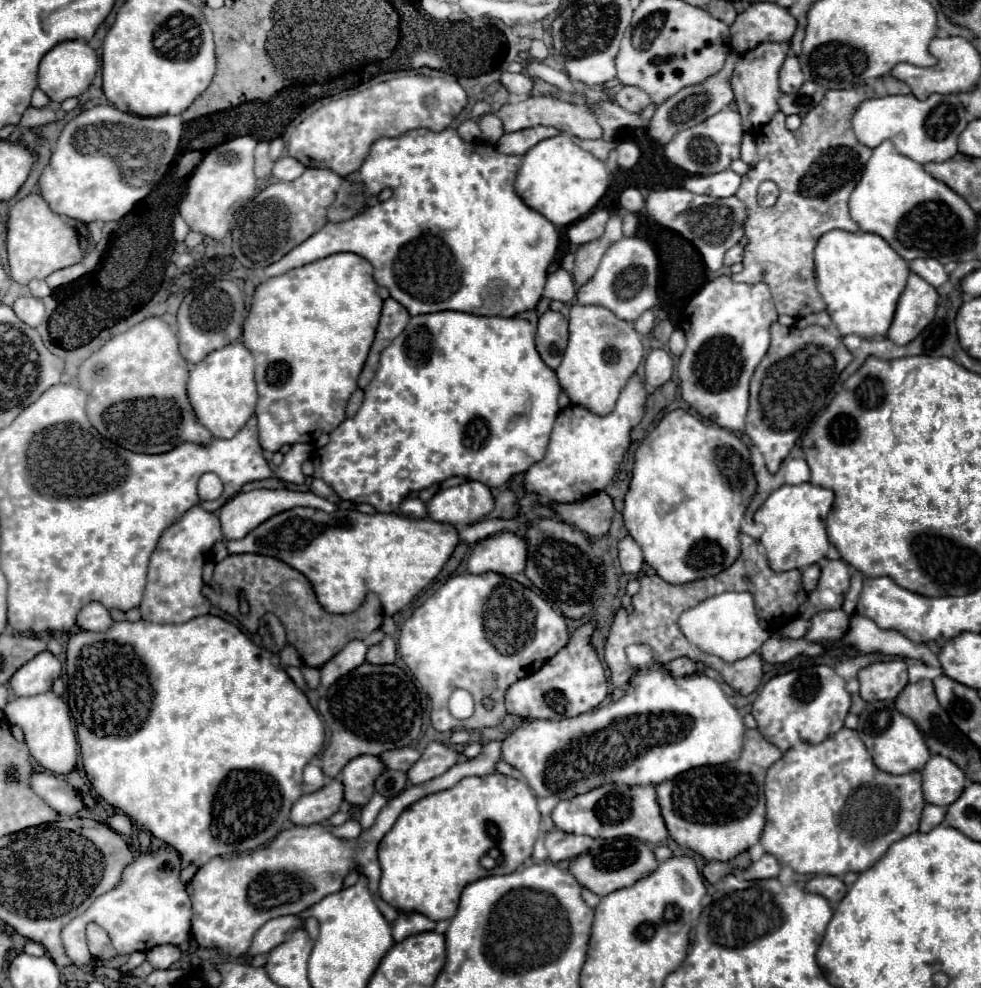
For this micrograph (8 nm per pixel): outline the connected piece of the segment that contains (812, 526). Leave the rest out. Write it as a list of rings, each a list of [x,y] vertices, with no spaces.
[[[797,484],[797,486],[781,486],[777,488],[775,492],[771,492],[767,496],[767,500],[757,508],[753,520],[755,524],[761,528],[761,546],[765,548],[765,554],[767,554],[767,560],[769,560],[769,566],[775,570],[775,572],[787,572],[787,570],[803,570],[811,564],[817,564],[819,560],[825,558],[827,554],[827,548],[829,548],[829,540],[827,540],[827,532],[825,532],[825,518],[827,518],[827,512],[831,510],[833,506],[833,492],[827,490],[827,488],[821,488],[821,486],[815,486],[815,484]]]

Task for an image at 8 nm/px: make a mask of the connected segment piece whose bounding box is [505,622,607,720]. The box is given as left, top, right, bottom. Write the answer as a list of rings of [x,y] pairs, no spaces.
[[[583,624],[577,628],[567,646],[561,648],[539,672],[517,680],[505,696],[505,706],[509,714],[517,714],[519,718],[535,718],[535,720],[561,720],[567,716],[579,716],[583,712],[593,710],[607,696],[607,678],[605,670],[597,658],[597,652],[591,648],[589,638],[595,630],[595,624]]]

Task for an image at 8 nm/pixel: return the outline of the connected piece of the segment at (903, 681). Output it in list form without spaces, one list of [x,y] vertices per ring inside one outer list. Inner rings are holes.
[[[903,660],[873,662],[859,670],[859,694],[863,700],[895,700],[907,686],[907,664]]]

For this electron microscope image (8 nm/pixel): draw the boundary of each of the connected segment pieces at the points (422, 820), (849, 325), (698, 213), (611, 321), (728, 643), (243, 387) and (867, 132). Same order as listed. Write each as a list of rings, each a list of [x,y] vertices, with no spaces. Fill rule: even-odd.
[[[503,774],[463,778],[453,788],[429,794],[423,800],[411,804],[379,842],[379,896],[401,912],[419,912],[435,922],[449,920],[451,916],[455,916],[461,890],[469,882],[475,882],[483,876],[515,872],[531,856],[539,826],[541,814],[537,808],[537,798],[523,780],[509,778]],[[491,850],[497,850],[497,866],[485,870],[479,860]]]
[[[831,230],[819,238],[815,248],[817,290],[841,336],[885,336],[909,272],[909,264],[877,234]]]
[[[665,188],[651,192],[647,198],[647,212],[665,228],[671,228],[691,240],[711,272],[717,272],[723,266],[725,252],[735,246],[743,238],[743,224],[747,218],[747,206],[737,198],[713,198],[713,196],[699,196],[687,192],[683,188]]]
[[[573,304],[569,310],[569,346],[561,366],[555,370],[561,388],[569,394],[571,404],[583,404],[595,414],[607,414],[643,358],[643,344],[635,328],[617,318],[605,306]]]
[[[723,592],[713,598],[707,598],[695,608],[685,610],[679,618],[679,626],[687,640],[691,640],[691,644],[727,662],[747,658],[751,652],[757,652],[769,638],[769,632],[759,624],[753,596],[749,592]]]
[[[241,340],[211,352],[205,360],[193,366],[187,394],[191,396],[191,406],[195,408],[199,422],[209,428],[215,438],[233,438],[255,414],[255,358],[247,352]]]
[[[913,94],[871,98],[865,100],[853,116],[853,132],[861,144],[875,148],[881,142],[891,140],[899,154],[911,156],[911,160],[921,164],[943,162],[955,156],[957,138],[965,126],[965,108],[959,102],[957,94],[931,94],[927,100],[917,100]]]

